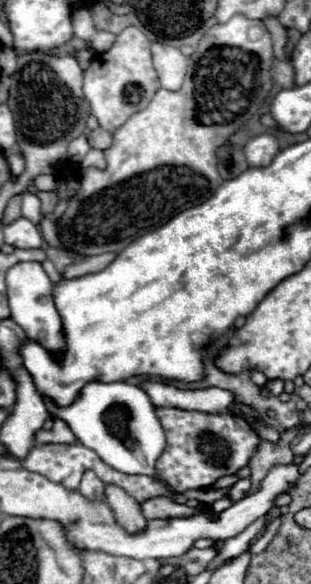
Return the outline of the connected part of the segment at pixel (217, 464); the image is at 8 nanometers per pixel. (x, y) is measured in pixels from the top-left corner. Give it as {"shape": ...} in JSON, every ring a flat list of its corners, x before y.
{"shape":[[156,408,156,416,166,432,166,448,156,460,156,476,178,492,210,488,220,476,238,472,248,464,260,442,250,424,240,416,206,414,180,408]]}

